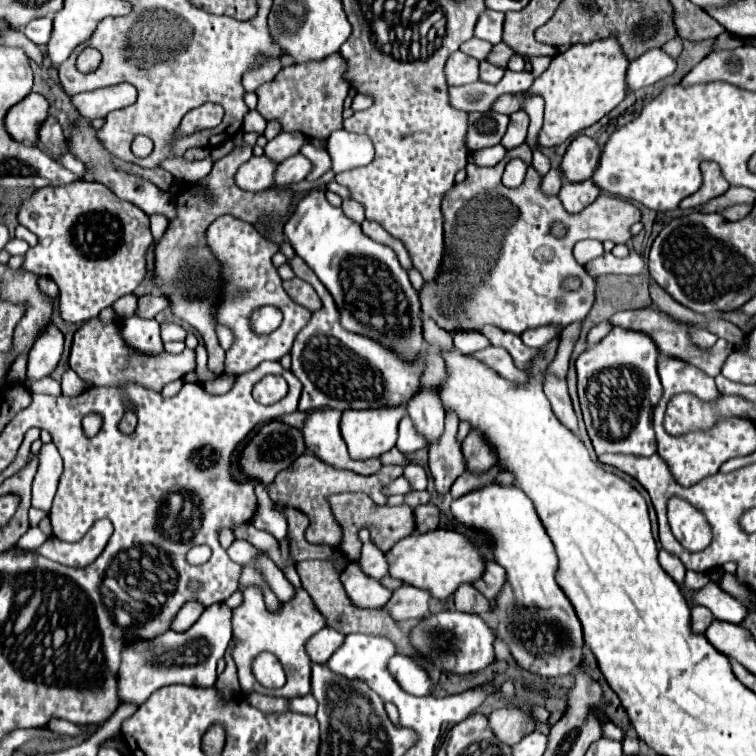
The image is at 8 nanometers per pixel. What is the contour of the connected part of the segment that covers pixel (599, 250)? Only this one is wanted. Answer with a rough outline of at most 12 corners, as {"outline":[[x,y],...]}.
{"outline":[[582,240],[574,246],[574,258],[586,266],[604,254],[602,242]]}

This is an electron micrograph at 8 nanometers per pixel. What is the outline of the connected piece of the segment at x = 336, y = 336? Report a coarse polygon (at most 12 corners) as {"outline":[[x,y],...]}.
{"outline":[[296,256],[322,310],[298,334],[298,410],[408,402],[424,354],[408,366],[344,330],[330,292]]}

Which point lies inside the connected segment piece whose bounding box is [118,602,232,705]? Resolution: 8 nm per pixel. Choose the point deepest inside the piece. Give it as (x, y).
(190, 657)

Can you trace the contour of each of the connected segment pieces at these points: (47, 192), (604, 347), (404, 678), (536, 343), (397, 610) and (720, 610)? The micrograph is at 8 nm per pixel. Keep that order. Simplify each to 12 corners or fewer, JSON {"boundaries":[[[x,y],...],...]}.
{"boundaries":[[[104,184],[32,192],[36,276],[96,318],[146,276],[148,216]],[[612,328],[576,360],[596,454],[656,454],[660,350]],[[406,654],[388,662],[392,676],[414,696],[430,696],[434,682]],[[538,326],[520,338],[530,348],[542,348],[560,336],[564,326]],[[404,584],[384,608],[400,622],[430,616],[432,594]],[[716,584],[692,592],[692,604],[710,608],[716,620],[740,624],[742,604]]]}

